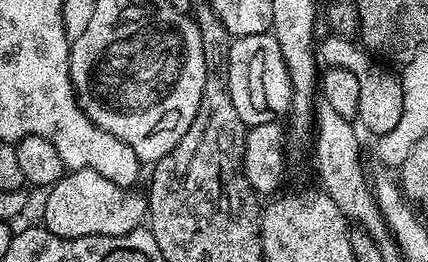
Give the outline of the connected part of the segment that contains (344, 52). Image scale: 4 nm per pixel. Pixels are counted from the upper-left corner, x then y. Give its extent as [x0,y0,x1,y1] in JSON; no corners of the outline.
[317,35,405,137]

